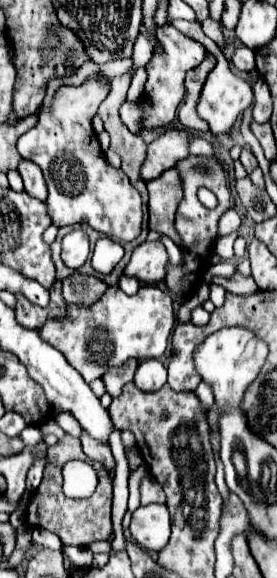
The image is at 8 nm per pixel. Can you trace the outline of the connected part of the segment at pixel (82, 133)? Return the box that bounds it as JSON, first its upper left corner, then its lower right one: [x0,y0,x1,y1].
[17,76,141,242]

